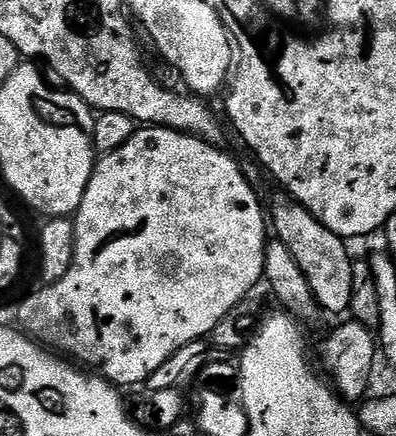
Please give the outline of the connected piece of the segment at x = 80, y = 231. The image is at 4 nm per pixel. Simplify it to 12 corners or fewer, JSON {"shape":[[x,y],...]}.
{"shape":[[222,147],[100,155],[69,274],[18,327],[142,385],[261,284]]}

